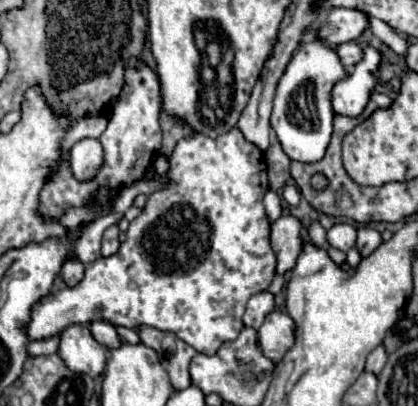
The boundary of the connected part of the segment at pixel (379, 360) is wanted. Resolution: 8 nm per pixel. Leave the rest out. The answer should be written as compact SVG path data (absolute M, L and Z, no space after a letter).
M379 344L379 346L367 356L367 370L373 372L373 374L379 374L379 372L383 370L385 362L387 362L387 350L385 350L383 344Z

